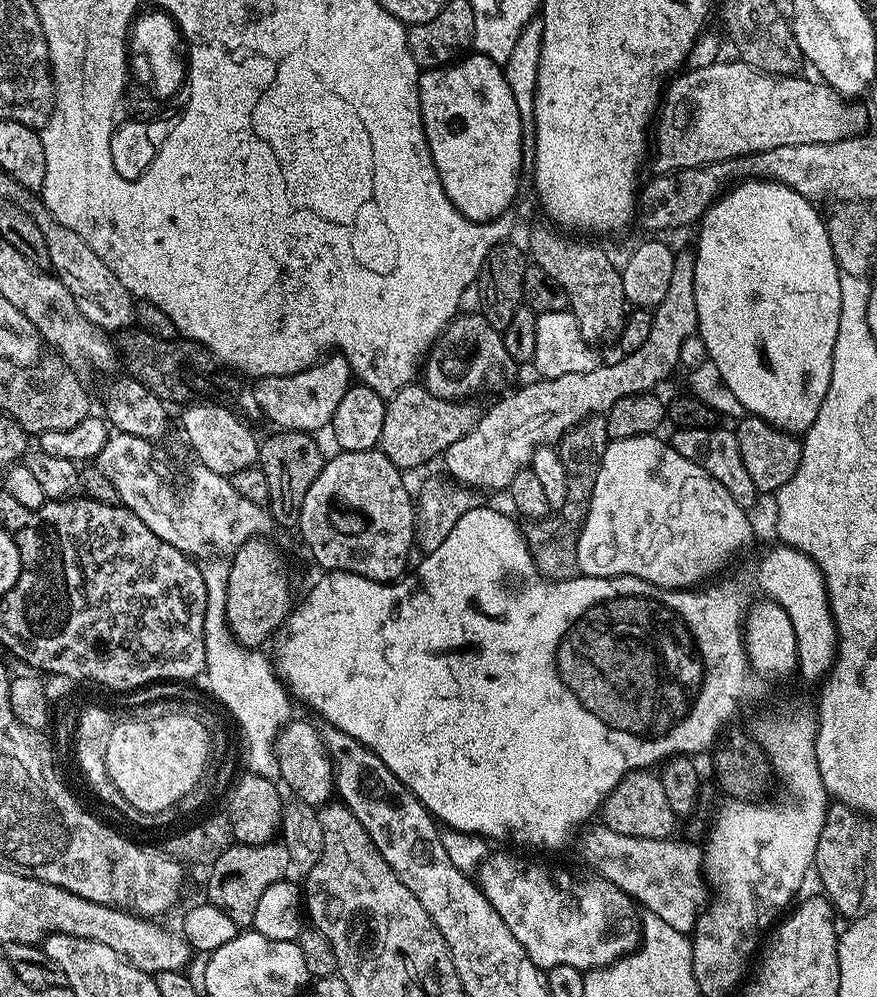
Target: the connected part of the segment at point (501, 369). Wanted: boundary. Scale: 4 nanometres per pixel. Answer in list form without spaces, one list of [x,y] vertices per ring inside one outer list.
[[[466,312],[457,315],[456,319],[444,327],[435,343],[428,348],[422,364],[422,386],[430,394],[443,400],[476,398],[479,392],[500,388],[514,370],[501,329],[490,326],[483,314],[476,313],[475,316],[472,312]]]

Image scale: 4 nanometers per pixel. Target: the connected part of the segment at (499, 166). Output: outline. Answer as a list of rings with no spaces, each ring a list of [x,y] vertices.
[[[468,54],[459,62],[443,68],[421,71],[420,113],[434,166],[452,205],[463,216],[479,224],[509,211],[516,200],[516,191],[520,188],[522,126],[518,118],[518,106],[514,102],[514,94],[510,94],[510,82],[506,82],[503,67],[485,56]]]

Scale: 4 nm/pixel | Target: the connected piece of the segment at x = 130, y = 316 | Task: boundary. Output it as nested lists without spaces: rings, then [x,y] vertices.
[[[8,186],[3,199],[17,204],[26,214],[38,222],[42,230],[42,238],[46,238],[46,250],[48,251],[48,263],[51,271],[62,281],[63,285],[74,294],[74,302],[78,302],[78,310],[94,322],[94,326],[104,329],[105,333],[119,333],[121,330],[128,330],[133,327],[136,315],[136,304],[134,297],[128,287],[120,281],[120,276],[110,270],[110,266],[74,230],[66,230],[46,210],[43,199],[37,193],[30,192],[19,186]]]

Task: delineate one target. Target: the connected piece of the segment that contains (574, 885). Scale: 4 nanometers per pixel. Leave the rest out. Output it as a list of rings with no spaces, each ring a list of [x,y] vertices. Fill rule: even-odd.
[[[493,851],[478,869],[478,885],[484,891],[484,897],[498,910],[498,918],[510,926],[510,934],[522,942],[526,954],[534,961],[541,970],[549,970],[558,966],[570,966],[579,970],[591,970],[593,968],[603,968],[605,964],[612,964],[619,960],[621,956],[627,956],[629,952],[636,951],[644,940],[644,935],[650,931],[652,924],[660,924],[658,914],[654,914],[650,909],[644,908],[637,900],[627,896],[614,882],[610,882],[606,877],[599,874],[588,874],[592,876],[575,876],[572,872],[567,872],[564,868],[547,868],[544,864],[531,864],[528,860],[519,860],[516,856],[507,856],[504,852]]]

